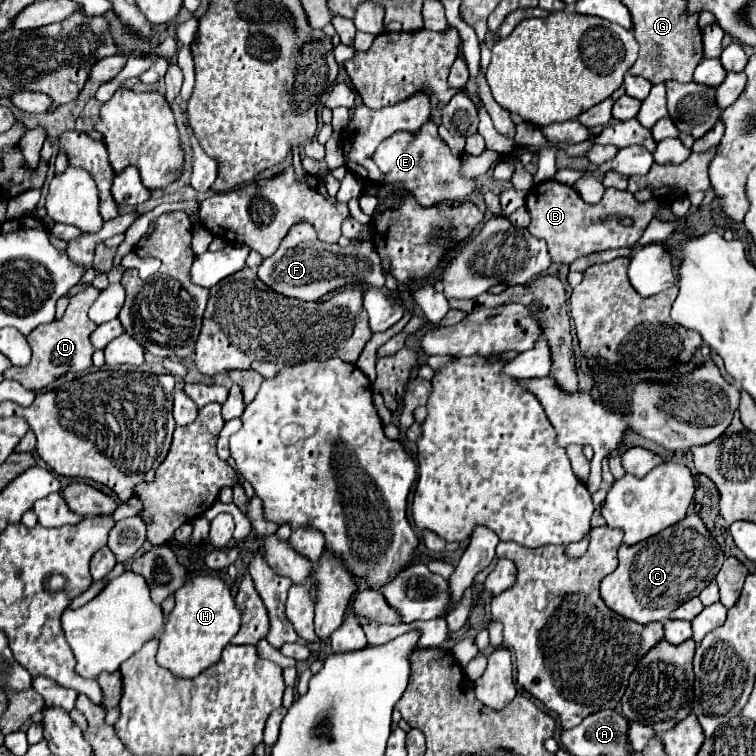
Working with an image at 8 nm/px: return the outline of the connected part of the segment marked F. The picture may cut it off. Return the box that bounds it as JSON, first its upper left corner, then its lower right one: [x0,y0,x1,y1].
[260,225,384,301]

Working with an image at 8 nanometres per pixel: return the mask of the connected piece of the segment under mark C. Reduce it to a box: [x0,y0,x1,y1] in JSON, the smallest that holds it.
[600,513,726,623]

